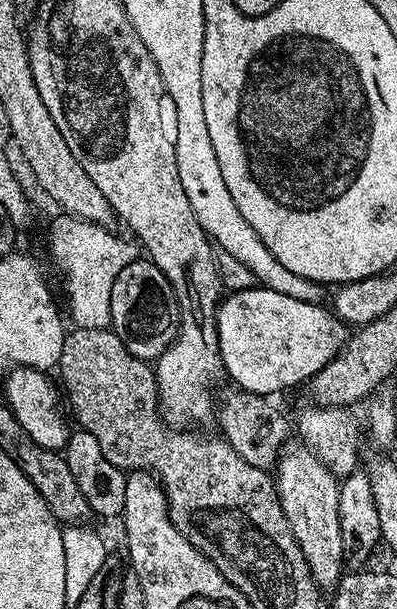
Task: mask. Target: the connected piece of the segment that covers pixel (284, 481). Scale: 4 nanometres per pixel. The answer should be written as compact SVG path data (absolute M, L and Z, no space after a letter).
M309 451L294 453L279 462L276 475L277 491L284 516L299 547L306 557L308 568L316 586L335 588L342 574L345 549L342 545L340 518L338 517L339 482L326 469L316 455Z

